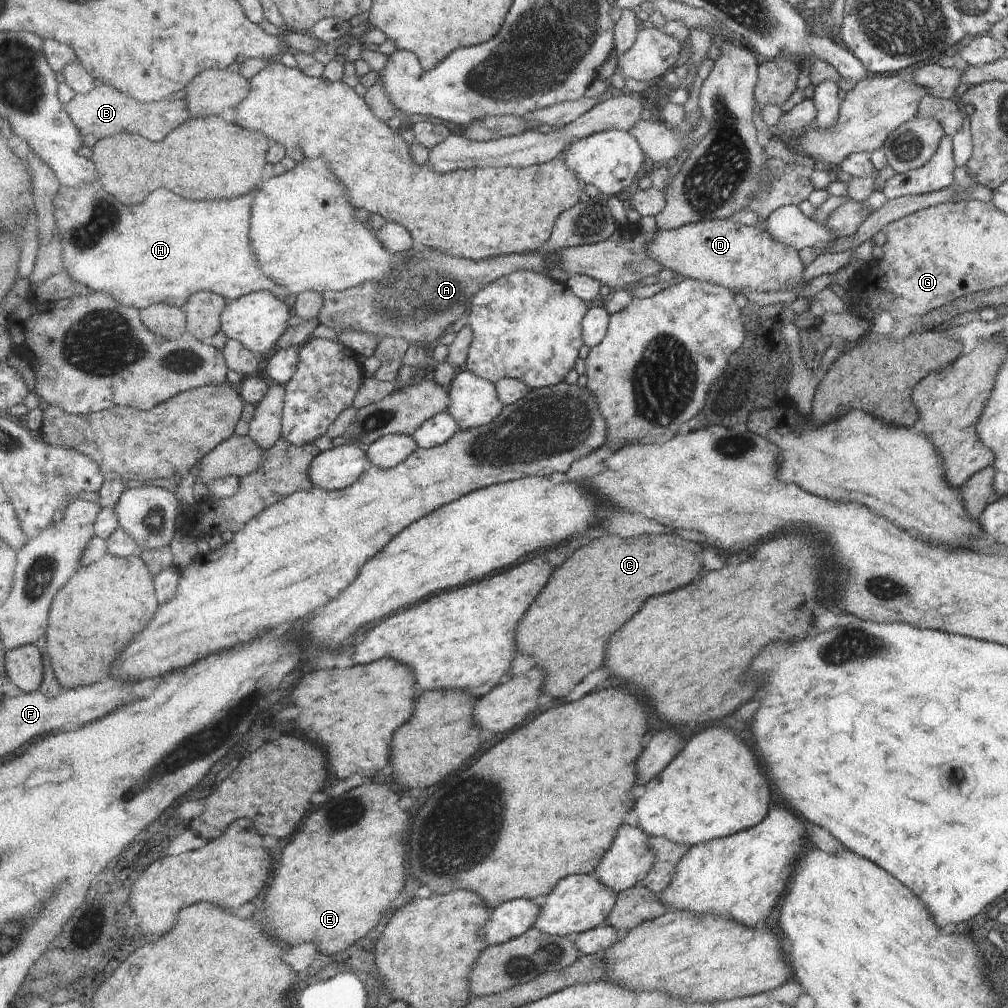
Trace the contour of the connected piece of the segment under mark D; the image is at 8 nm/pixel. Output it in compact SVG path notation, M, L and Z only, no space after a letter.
M709 220L691 224L673 230L655 231L653 242L647 246L647 254L653 256L665 269L674 270L676 273L687 276L687 279L703 280L717 286L723 286L735 293L738 290L751 290L751 292L781 292L791 288L801 288L803 264L797 256L797 251L791 246L783 246L781 242L773 240L765 229L758 225L743 226L734 220Z

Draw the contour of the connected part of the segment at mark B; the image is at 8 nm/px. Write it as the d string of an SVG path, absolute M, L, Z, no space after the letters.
M105 84L95 87L88 93L75 94L68 103L64 104L64 108L68 111L69 116L73 118L73 122L76 122L82 136L91 134L97 141L105 138L105 136L115 136L115 134L127 132L127 134L140 134L145 138L149 138L149 140L159 140L161 142L179 124L183 124L185 120L191 118L184 98L175 102L165 100L165 102L144 103L119 92L113 86Z

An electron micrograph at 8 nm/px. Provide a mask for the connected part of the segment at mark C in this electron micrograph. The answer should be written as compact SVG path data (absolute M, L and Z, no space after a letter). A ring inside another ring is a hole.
M607 534L579 548L555 570L541 598L533 602L529 614L525 614L515 630L517 652L533 656L545 672L543 692L553 698L563 698L587 674L599 670L609 636L631 620L645 600L691 584L693 576L701 570L699 560L699 554L693 560L693 542L685 542L675 534L655 536L653 540L651 536L623 540ZM695 564L699 568L693 568Z

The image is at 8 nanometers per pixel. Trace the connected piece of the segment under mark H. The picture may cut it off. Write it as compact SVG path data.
M101 182L95 186L83 184L81 188L61 185L52 200L45 202L52 207L53 238L61 243L63 270L69 270L77 282L85 284L93 292L113 292L121 298L121 302L139 310L157 302L183 308L193 294L201 291L220 294L229 301L263 290L283 302L289 298L285 286L261 272L251 246L251 204L255 202L259 190L241 198L209 202L189 202L169 190L157 190L157 194L151 194L141 206L125 206L103 188Z

